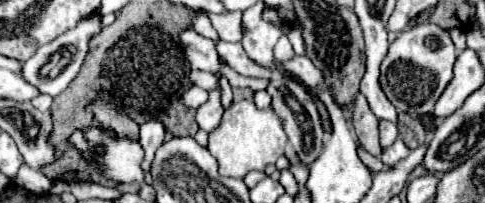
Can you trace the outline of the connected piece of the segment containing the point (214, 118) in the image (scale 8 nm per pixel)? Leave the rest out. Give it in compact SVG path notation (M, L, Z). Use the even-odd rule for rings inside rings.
M215 88L209 92L209 100L197 108L197 114L195 114L195 120L199 124L201 130L205 132L213 132L219 122L221 122L221 114L223 114L223 104L221 104L221 90Z

